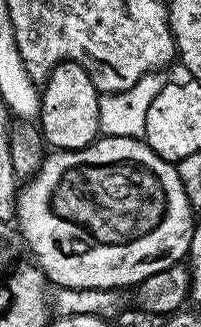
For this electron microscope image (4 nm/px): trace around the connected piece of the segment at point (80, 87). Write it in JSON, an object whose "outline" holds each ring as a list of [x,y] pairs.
{"outline":[[[66,60],[48,73],[40,93],[38,128],[43,135],[43,143],[49,149],[73,152],[86,147],[101,135],[101,115],[102,93],[85,65]]]}

